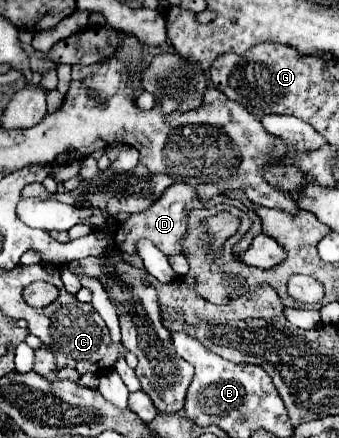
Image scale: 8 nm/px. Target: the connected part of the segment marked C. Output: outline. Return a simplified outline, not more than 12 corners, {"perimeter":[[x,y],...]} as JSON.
{"perimeter":[[65,289],[25,311],[57,369],[107,373],[129,353]]}

